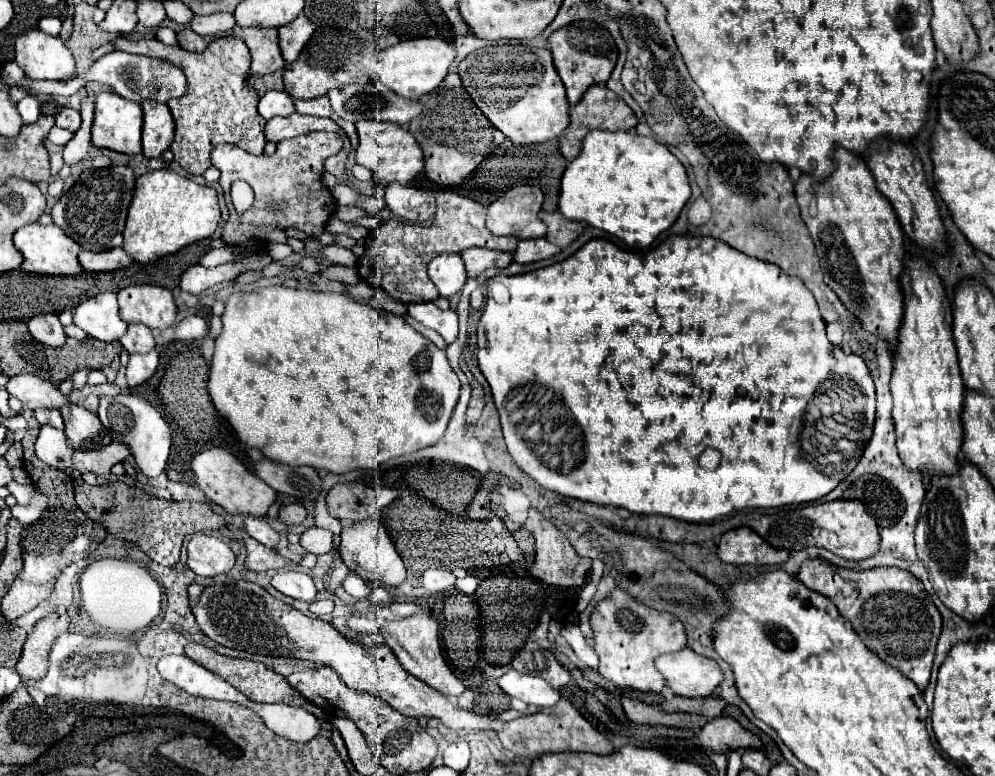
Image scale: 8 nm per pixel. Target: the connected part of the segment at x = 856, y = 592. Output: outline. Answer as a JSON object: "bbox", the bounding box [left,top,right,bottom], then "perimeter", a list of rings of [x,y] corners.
{"bbox":[798,558,942,690],"perimeter":[[[808,558],[802,562],[798,580],[810,590],[828,596],[840,614],[852,622],[856,634],[868,648],[876,650],[886,664],[896,666],[920,690],[926,690],[936,640],[942,630],[942,618],[922,582],[914,574],[900,568],[848,570],[822,558]]]}

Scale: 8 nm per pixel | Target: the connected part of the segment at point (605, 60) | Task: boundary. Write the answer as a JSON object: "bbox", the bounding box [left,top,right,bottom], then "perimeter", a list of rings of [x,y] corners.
{"bbox":[548,22,618,106],"perimeter":[[[594,22],[568,24],[560,30],[556,30],[548,38],[548,44],[550,44],[556,72],[564,82],[570,106],[574,106],[590,86],[604,84],[610,78],[610,72],[618,58],[618,50],[616,50],[612,36],[606,34],[606,28],[602,28],[600,24],[594,24]]]}

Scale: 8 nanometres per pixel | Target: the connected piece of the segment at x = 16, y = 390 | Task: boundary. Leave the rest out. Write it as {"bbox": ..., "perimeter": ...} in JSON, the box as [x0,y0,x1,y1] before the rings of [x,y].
{"bbox":[6,374,70,410],"perimeter":[[[18,374],[10,378],[6,390],[10,396],[16,396],[30,410],[62,408],[64,404],[70,402],[68,396],[60,394],[60,390],[54,384],[30,374]]]}

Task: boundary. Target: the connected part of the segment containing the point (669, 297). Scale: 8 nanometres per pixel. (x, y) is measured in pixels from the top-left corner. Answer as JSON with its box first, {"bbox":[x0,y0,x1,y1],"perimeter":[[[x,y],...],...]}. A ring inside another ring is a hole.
{"bbox":[476,234,876,522],"perimeter":[[[672,234],[658,248],[642,252],[620,250],[602,238],[590,240],[576,254],[552,266],[516,276],[498,274],[490,278],[486,308],[478,324],[482,330],[476,332],[478,366],[492,388],[512,460],[546,490],[574,500],[598,506],[622,506],[634,514],[660,514],[686,522],[712,522],[742,508],[814,502],[832,492],[856,468],[874,426],[876,400],[870,372],[860,356],[846,354],[842,348],[830,344],[816,300],[804,288],[802,280],[786,276],[774,264],[746,258],[742,252],[734,252],[734,248],[714,238]],[[808,400],[810,416],[804,412]],[[800,424],[810,428],[810,440],[802,440]],[[704,448],[716,448],[722,454],[720,466],[712,472],[698,466],[698,456]]]}

